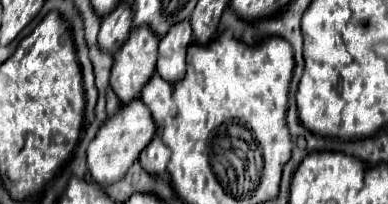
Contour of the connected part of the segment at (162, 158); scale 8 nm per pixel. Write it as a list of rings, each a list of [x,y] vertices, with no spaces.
[[[155,135],[151,139],[151,143],[143,149],[139,161],[141,161],[143,169],[147,169],[149,173],[163,173],[165,167],[167,167],[169,155],[171,155],[171,151],[167,149],[167,145],[163,145],[161,137]]]

